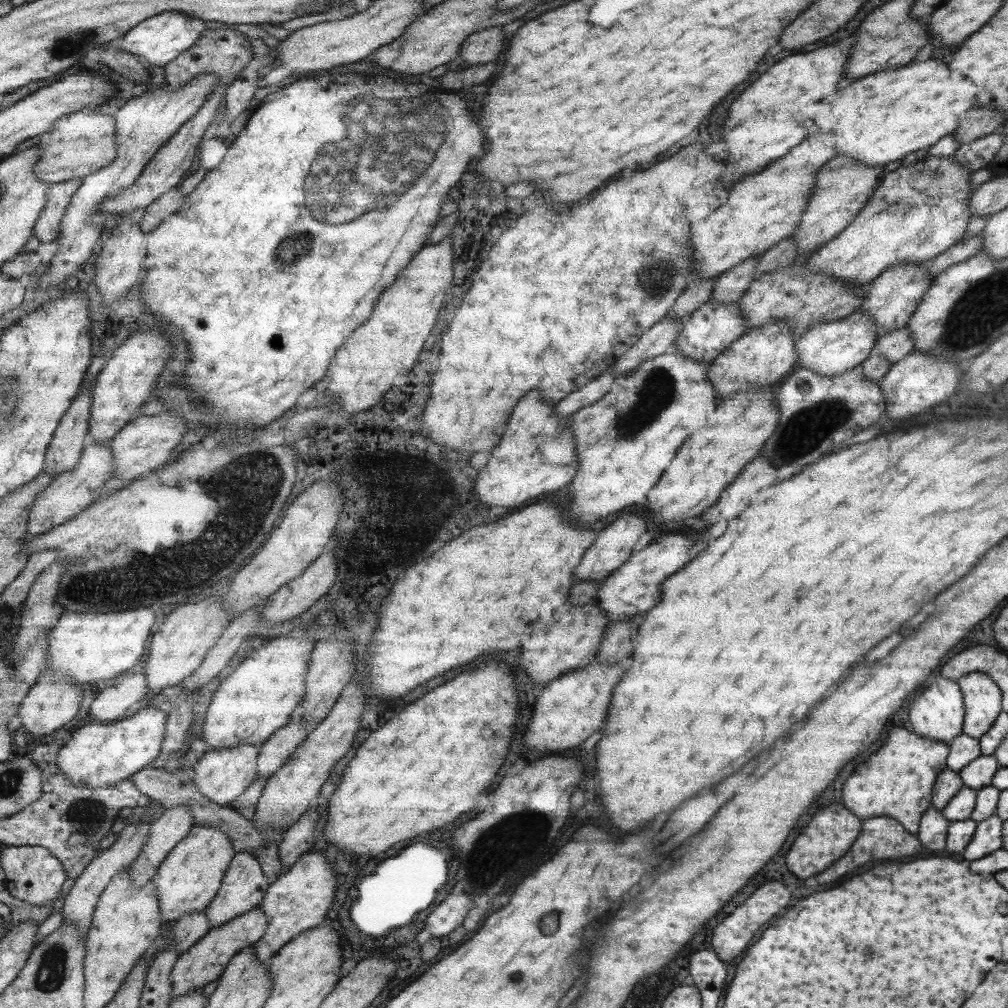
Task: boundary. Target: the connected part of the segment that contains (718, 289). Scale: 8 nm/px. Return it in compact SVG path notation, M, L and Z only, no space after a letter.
M754 256L719 275L714 283L714 291L710 295L709 302L720 302L728 306L739 302L750 287L750 283L754 281L758 261L760 261L760 256Z

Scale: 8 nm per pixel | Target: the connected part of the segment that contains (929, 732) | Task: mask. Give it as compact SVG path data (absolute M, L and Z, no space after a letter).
M936 675L930 688L924 690L922 695L910 704L908 720L912 724L914 733L930 740L946 742L950 746L956 736L963 734L963 726L966 721L966 702L963 700L959 682L950 677Z

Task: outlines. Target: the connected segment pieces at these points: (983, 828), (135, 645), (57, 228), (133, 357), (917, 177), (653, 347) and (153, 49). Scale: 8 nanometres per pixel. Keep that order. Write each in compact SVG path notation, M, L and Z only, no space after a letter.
M992 815L984 821L978 822L975 837L968 844L964 852L966 860L979 860L984 856L1003 848L1003 819Z
M148 608L128 610L128 612L116 612L116 614L74 614L68 612L64 620L51 633L52 654L48 657L49 666L54 668L60 676L70 676L74 682L80 682L80 686L92 684L102 687L110 678L118 680L120 677L138 664L146 650L146 642L150 638L150 628L154 626L154 614Z
M76 178L52 184L52 194L46 212L35 227L35 235L41 242L56 242L62 237L64 220L76 193L83 187L85 179Z
M138 332L127 338L119 347L108 366L100 373L96 384L95 406L92 409L92 441L98 444L106 444L113 441L128 426L132 414L146 402L146 398L152 392L152 386L156 384L158 374L168 362L168 354L172 352L172 346L168 344L166 336L160 332Z
M926 156L908 166L900 166L885 176L875 194L868 199L863 211L852 219L851 226L836 235L834 239L823 244L812 253L806 264L812 272L824 272L826 276L836 276L848 284L868 286L888 268L896 264L921 264L960 242L967 236L968 226L971 226L970 204L975 187L971 187L972 170L964 168L954 157L934 158Z
M667 315L647 330L639 342L613 364L614 374L622 375L628 370L638 368L645 360L670 352L680 334L680 322L681 320L672 320Z
M178 11L162 12L131 28L120 47L124 52L128 52L140 60L144 58L150 66L149 69L155 66L164 67L194 46L205 30L207 30L206 21L200 20L200 18L186 16L184 12Z

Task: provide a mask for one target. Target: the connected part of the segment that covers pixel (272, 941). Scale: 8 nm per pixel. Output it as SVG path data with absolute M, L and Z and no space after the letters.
M309 851L300 856L287 872L271 881L263 902L258 906L267 914L269 922L267 934L255 943L256 956L263 962L270 962L284 945L290 943L302 932L318 926L332 906L334 890L336 890L334 872L326 864L322 854Z

